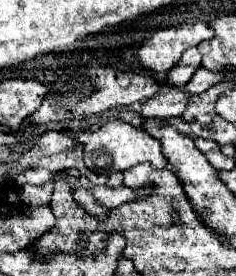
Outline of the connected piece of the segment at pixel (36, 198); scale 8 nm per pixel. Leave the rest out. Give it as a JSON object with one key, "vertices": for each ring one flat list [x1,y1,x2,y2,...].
{"vertices":[[52,180,44,186,26,184,20,188,20,198,22,198,22,202,32,204,32,206,40,206,40,204,44,206,44,204,50,204,50,200,52,200,52,188,54,188]]}

